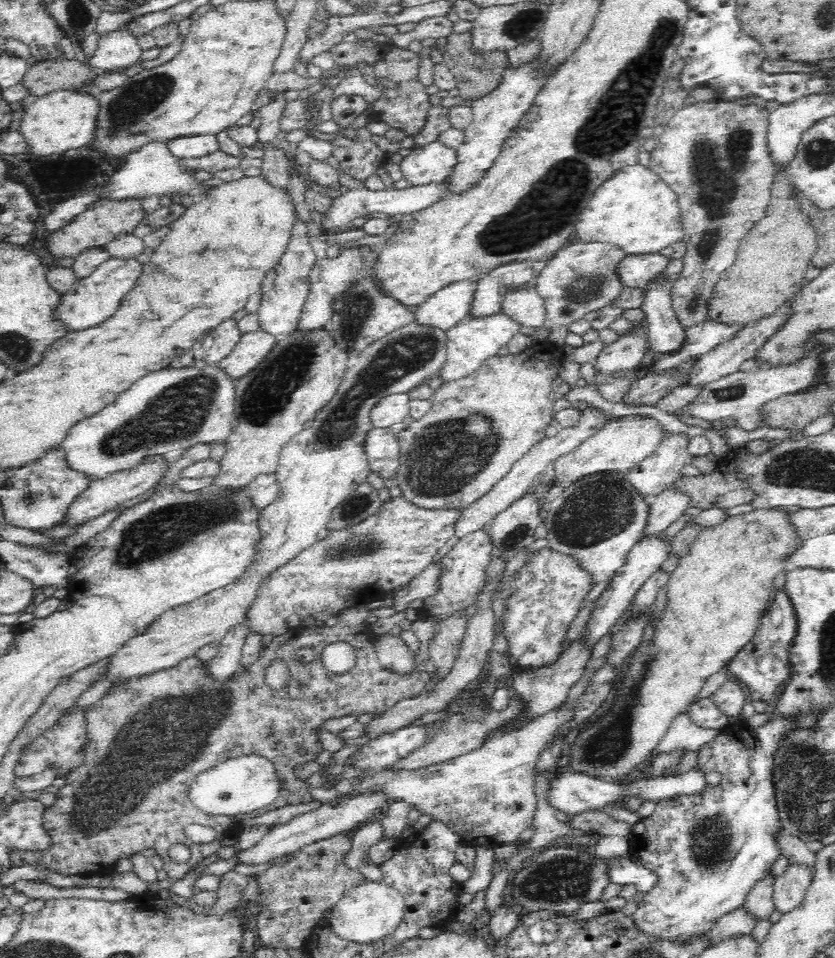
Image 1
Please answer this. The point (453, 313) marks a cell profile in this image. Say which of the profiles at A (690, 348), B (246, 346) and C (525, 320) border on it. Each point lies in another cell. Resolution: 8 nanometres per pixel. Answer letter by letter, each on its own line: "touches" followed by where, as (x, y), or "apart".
A: apart
B: apart
C: apart

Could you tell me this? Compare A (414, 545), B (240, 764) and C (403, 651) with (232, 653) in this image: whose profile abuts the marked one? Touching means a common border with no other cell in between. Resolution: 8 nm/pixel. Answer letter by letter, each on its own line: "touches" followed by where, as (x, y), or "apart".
A: touches (249, 621)
B: apart
C: apart

